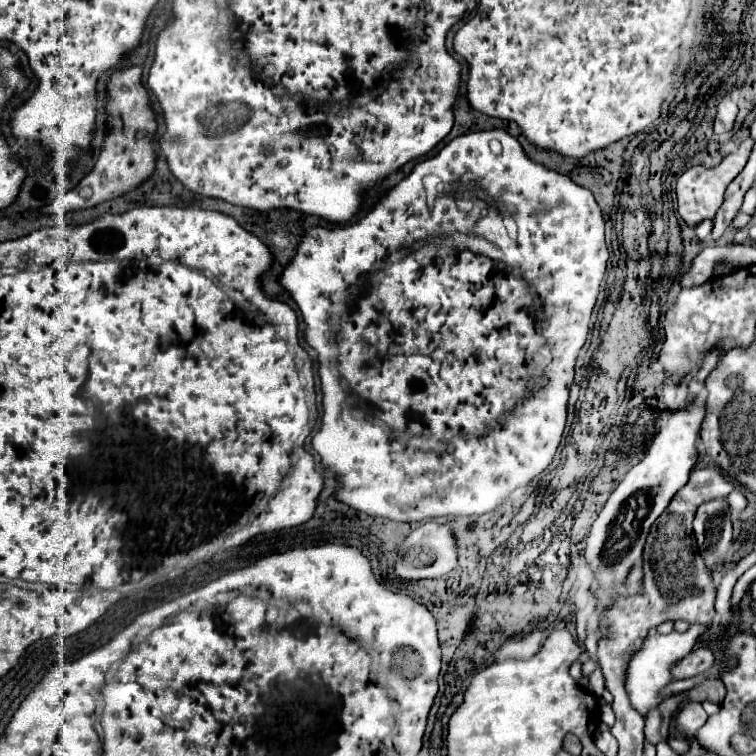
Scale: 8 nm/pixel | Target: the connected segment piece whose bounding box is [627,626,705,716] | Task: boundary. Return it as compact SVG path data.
M691 626L685 634L677 634L677 632L671 632L669 636L653 636L653 638L647 638L643 648L633 656L631 664L629 664L629 670L627 670L627 692L629 692L629 698L631 698L631 704L637 712L641 712L643 716L647 716L651 710L655 710L665 698L659 696L659 692L673 682L673 676L671 676L671 668L683 658L687 656L693 646L695 646L695 640L697 636L705 632L703 626Z

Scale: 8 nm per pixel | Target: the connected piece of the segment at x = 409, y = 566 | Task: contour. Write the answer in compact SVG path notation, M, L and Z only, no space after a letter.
M437 522L421 524L401 544L399 552L403 558L395 566L395 574L401 578L413 578L413 580L439 578L457 568L457 538L455 530L449 524L437 524Z

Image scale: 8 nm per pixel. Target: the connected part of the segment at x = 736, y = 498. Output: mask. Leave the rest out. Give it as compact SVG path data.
M737 486L737 490L735 490L735 492L731 492L731 494L727 496L727 500L729 500L729 504L731 504L731 510L733 510L733 512L741 512L741 510L747 506L745 488L743 488L743 486Z

